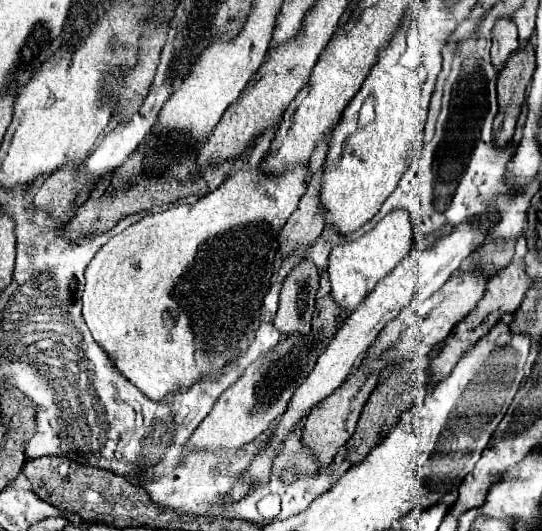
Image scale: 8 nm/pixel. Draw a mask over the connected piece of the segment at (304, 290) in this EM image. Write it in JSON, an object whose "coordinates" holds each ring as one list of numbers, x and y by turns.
{"coordinates":[[305,258,285,278,273,326,285,336,297,336,297,334,307,336,311,332,311,316,315,310,317,290,319,290,317,270]]}

